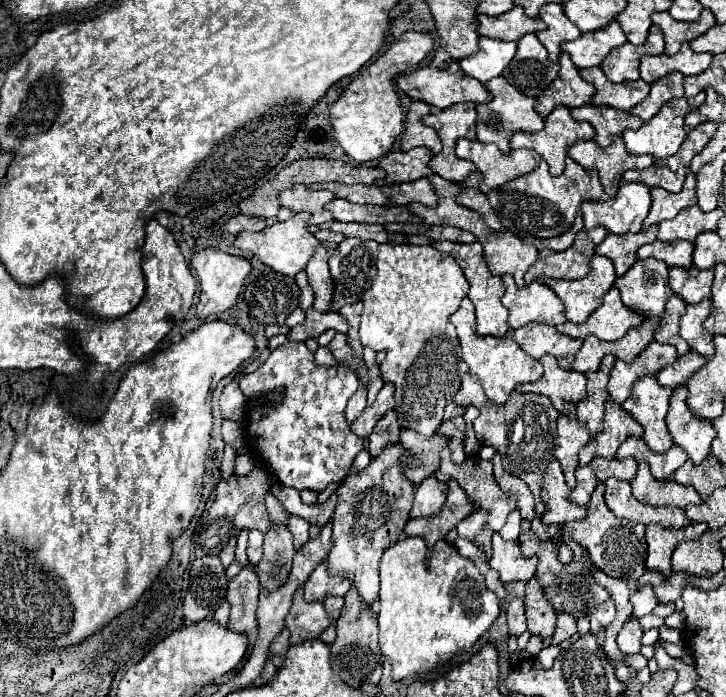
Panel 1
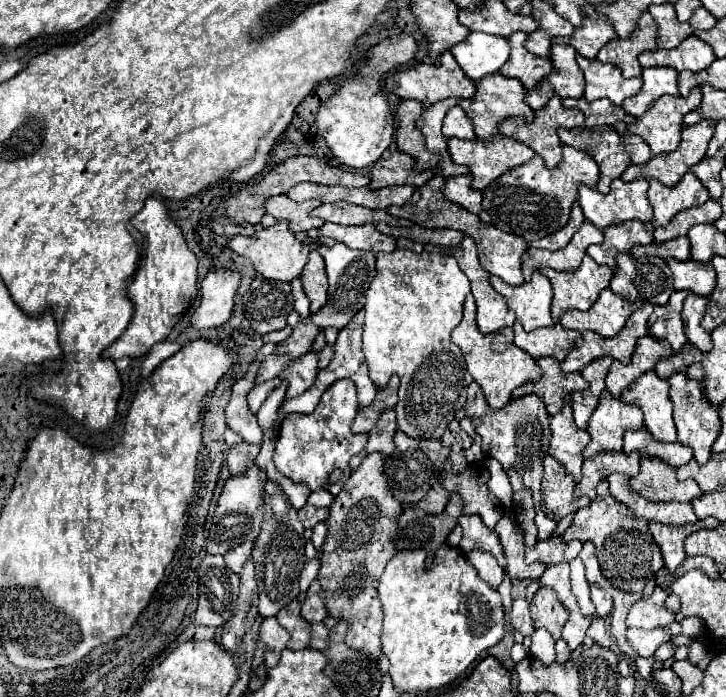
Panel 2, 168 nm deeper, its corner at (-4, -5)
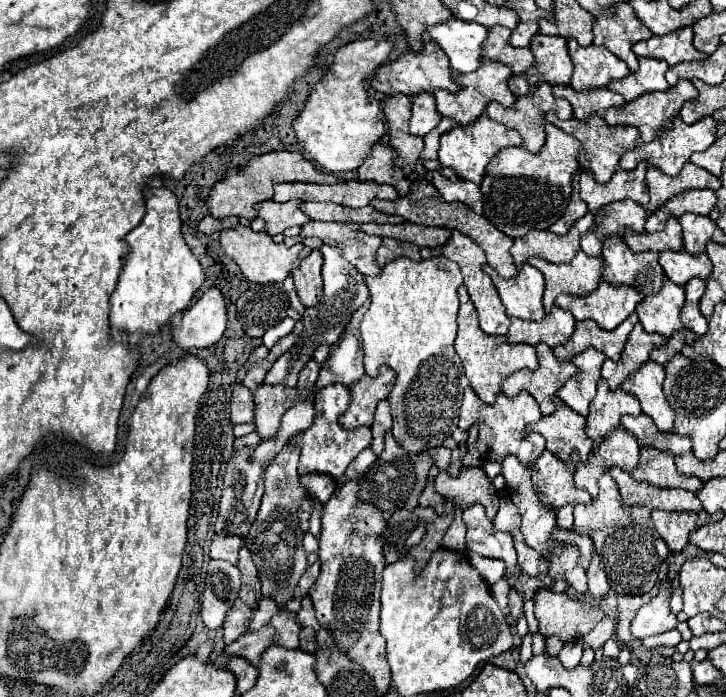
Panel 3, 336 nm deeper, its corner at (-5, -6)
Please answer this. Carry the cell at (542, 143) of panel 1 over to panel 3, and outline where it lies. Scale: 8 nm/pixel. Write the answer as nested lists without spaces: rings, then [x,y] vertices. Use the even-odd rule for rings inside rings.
[[[544,82],[542,86],[538,86],[538,88],[534,90],[534,94],[530,94],[530,96],[526,96],[526,98],[518,98],[512,108],[504,108],[504,106],[500,106],[500,104],[496,104],[496,102],[492,102],[490,106],[486,106],[486,114],[488,114],[494,122],[500,122],[500,124],[504,124],[504,126],[508,126],[508,128],[516,128],[516,130],[518,130],[518,134],[520,134],[522,140],[524,140],[524,148],[526,148],[528,152],[532,152],[532,154],[538,154],[538,152],[542,150],[544,142],[546,142],[546,132],[544,132],[542,124],[544,124],[544,116],[546,116],[548,112],[554,112],[560,120],[570,120],[570,118],[574,116],[570,102],[566,102],[566,100],[562,100],[562,98],[554,98],[554,96],[552,96],[552,86],[546,84],[546,82]]]

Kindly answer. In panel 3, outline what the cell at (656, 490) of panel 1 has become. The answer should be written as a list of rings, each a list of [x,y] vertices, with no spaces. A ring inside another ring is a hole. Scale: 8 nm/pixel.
[[[654,448],[640,450],[640,464],[632,472],[632,478],[638,482],[648,482],[658,488],[680,488],[688,492],[698,492],[698,488],[702,488],[702,482],[698,478],[682,476],[676,472],[672,454]]]

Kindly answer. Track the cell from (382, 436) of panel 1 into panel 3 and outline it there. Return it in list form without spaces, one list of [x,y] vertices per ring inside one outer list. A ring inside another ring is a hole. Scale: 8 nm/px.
[[[382,400],[382,402],[378,402],[378,406],[376,406],[374,424],[372,424],[374,440],[372,440],[370,448],[372,448],[372,452],[374,452],[376,456],[382,454],[382,450],[384,450],[384,436],[386,436],[386,432],[390,432],[390,428],[392,428],[390,402],[388,402],[388,400]]]

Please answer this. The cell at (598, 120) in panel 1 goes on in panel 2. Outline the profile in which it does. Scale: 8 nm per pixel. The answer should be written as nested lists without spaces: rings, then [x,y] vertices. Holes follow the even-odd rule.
[[[563,99],[565,107],[571,109],[579,109],[585,115],[585,127],[593,129],[599,125],[615,125],[617,121],[625,121],[625,123],[633,123],[635,117],[629,117],[629,113],[625,113],[623,107],[613,105],[611,101],[585,101],[585,99]]]

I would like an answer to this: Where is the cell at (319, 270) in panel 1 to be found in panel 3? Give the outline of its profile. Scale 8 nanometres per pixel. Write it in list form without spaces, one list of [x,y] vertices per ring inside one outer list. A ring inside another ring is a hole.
[[[312,250],[300,264],[292,270],[292,278],[296,284],[296,292],[300,296],[300,302],[310,308],[316,306],[322,298],[322,252]]]

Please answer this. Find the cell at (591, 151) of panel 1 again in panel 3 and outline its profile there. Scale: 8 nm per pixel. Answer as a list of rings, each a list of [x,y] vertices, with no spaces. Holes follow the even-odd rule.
[[[550,112],[550,114],[546,116],[546,122],[550,122],[550,124],[554,124],[554,126],[562,128],[566,134],[570,134],[570,136],[574,136],[578,142],[582,142],[582,148],[584,148],[584,154],[586,154],[586,156],[582,158],[582,168],[588,170],[588,172],[592,172],[594,180],[596,180],[596,182],[602,182],[602,184],[612,178],[612,174],[616,172],[616,166],[618,166],[622,154],[624,154],[626,150],[634,150],[634,146],[638,146],[638,142],[640,142],[638,128],[634,128],[634,126],[608,126],[602,116],[590,118],[590,122],[578,122],[576,118],[562,122],[562,120],[556,118],[556,114]]]

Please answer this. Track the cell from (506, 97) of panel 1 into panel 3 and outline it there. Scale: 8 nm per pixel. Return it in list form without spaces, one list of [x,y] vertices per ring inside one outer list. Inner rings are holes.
[[[486,60],[486,62],[482,62],[482,70],[474,72],[474,74],[456,74],[454,76],[454,80],[460,86],[458,94],[450,94],[450,92],[444,92],[444,90],[434,90],[436,108],[442,116],[452,116],[460,126],[470,126],[486,112],[488,102],[500,102],[506,108],[514,106],[516,96],[508,88],[510,78],[512,78],[512,70],[508,66],[502,66],[500,62]]]

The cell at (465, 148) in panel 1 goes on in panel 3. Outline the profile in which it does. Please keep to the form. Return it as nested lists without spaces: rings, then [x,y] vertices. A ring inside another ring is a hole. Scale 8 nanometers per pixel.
[[[488,116],[478,118],[478,122],[470,124],[468,128],[464,126],[456,126],[450,132],[440,136],[440,152],[438,152],[438,160],[442,166],[448,166],[452,170],[456,170],[458,178],[462,180],[470,180],[474,184],[482,184],[484,174],[486,174],[486,166],[490,164],[490,160],[504,148],[508,146],[524,146],[522,138],[516,134],[516,130],[502,126],[494,120],[490,120]]]

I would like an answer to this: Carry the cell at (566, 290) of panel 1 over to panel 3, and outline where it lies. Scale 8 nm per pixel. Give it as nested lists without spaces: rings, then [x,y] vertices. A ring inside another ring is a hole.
[[[582,250],[568,264],[552,264],[542,258],[530,258],[530,266],[538,268],[546,278],[544,310],[550,314],[558,294],[588,296],[602,282],[602,258],[590,258]]]

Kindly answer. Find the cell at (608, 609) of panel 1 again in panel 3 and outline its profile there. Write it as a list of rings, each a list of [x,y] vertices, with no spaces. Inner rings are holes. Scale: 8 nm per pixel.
[[[594,554],[594,558],[592,558],[586,574],[588,574],[588,592],[592,594],[594,600],[602,600],[608,594],[610,586],[608,586],[604,570],[598,564],[598,554]]]

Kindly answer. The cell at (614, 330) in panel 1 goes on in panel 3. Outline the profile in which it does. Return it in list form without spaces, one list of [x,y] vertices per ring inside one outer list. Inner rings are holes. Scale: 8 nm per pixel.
[[[602,282],[598,290],[586,298],[562,294],[556,298],[556,306],[570,312],[576,320],[594,320],[604,330],[614,330],[622,324],[634,308],[642,302],[642,294],[630,290],[630,286],[610,286]]]

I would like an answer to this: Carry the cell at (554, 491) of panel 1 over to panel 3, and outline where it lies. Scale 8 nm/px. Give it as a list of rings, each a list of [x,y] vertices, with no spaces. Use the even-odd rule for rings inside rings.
[[[548,450],[532,466],[532,484],[540,490],[540,498],[546,506],[558,510],[566,504],[588,504],[592,498],[588,492],[577,489],[574,480],[574,464],[564,464]]]

